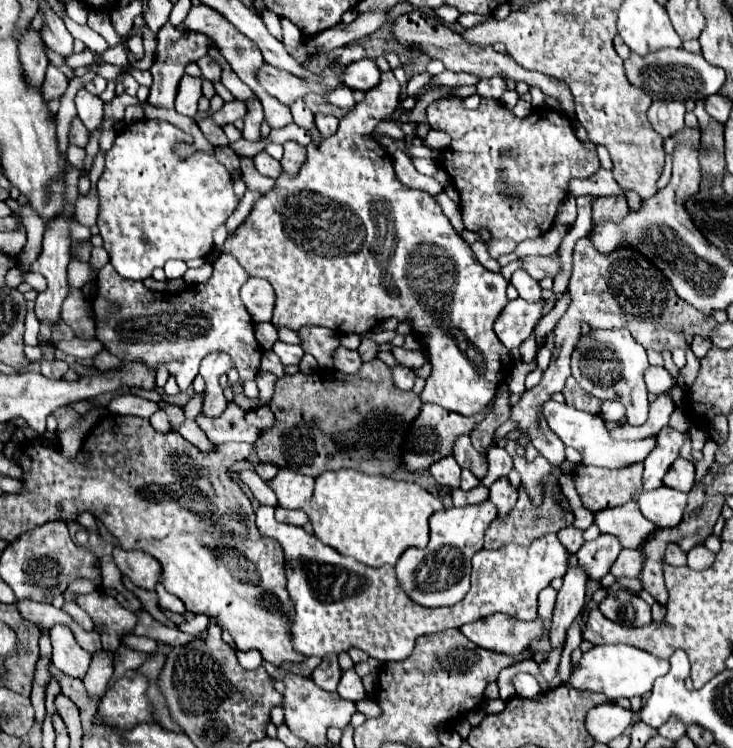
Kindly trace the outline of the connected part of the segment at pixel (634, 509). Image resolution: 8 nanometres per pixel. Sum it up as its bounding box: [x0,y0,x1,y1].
[593,501,655,549]

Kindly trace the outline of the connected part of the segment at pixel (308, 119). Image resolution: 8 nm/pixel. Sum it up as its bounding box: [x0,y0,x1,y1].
[291,101,321,139]

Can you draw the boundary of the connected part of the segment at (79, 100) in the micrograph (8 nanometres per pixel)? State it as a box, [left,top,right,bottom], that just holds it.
[75,89,103,135]

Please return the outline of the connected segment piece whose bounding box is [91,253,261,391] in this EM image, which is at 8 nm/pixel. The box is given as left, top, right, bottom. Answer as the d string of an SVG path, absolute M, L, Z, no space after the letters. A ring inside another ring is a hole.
M223 253L215 261L213 275L205 285L187 285L185 291L169 295L149 291L141 281L123 279L113 265L107 263L97 275L97 293L91 299L97 339L121 361L123 357L131 357L131 361L143 361L151 365L151 369L163 363L181 391L187 391L197 377L201 359L211 351L229 353L239 369L241 381L255 379L261 367L261 349L253 335L251 315L239 297L239 289L247 279L237 259ZM109 303L119 303L115 315L109 315Z

